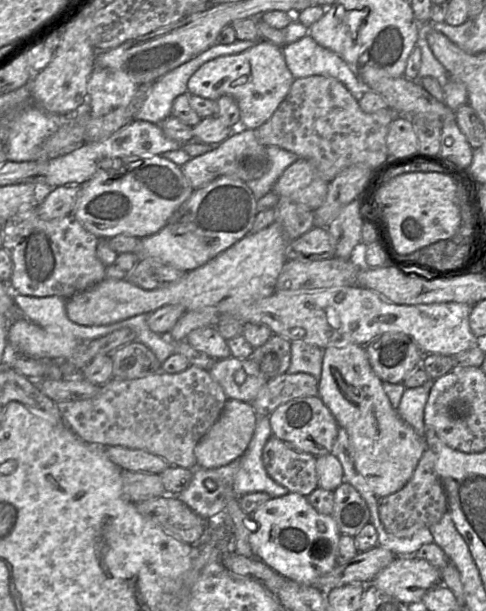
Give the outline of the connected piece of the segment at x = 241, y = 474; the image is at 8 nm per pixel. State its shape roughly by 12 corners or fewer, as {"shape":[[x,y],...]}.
{"shape":[[269,416],[259,417],[240,458],[237,496],[264,492],[271,498],[290,491],[263,465],[263,448],[273,436]]}

